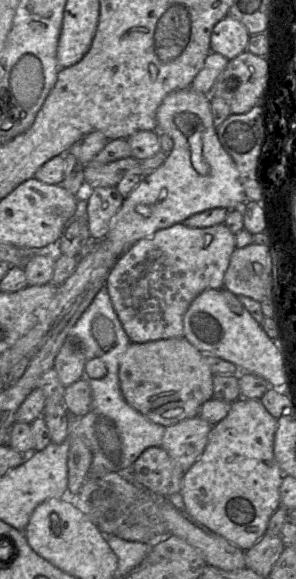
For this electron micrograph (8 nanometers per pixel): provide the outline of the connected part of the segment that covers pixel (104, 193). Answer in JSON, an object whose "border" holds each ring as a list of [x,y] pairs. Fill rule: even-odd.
{"border":[[[116,186],[93,188],[87,204],[87,223],[92,238],[104,239],[110,223],[124,201]]]}

